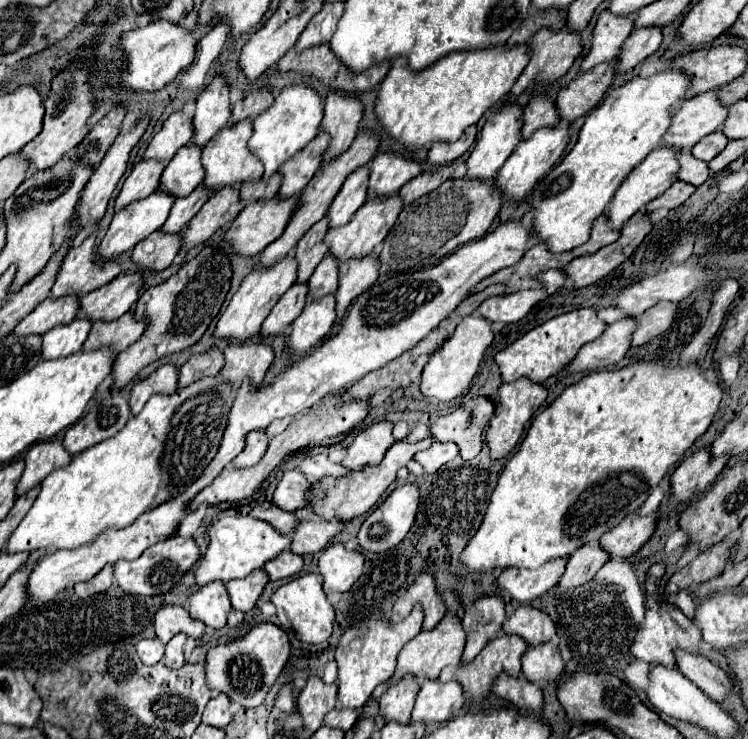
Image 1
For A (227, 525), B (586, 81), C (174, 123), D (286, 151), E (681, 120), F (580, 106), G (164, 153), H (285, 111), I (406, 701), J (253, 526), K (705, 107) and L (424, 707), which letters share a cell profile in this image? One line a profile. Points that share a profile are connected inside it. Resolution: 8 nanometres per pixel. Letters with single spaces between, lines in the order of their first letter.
A J
B F
C G
D H
E K
I
L

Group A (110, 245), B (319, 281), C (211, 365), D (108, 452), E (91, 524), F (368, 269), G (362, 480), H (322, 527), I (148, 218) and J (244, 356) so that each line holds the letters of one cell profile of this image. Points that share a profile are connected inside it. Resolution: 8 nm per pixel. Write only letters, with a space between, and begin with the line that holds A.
A I
B
C
D E
F
G
H
J

